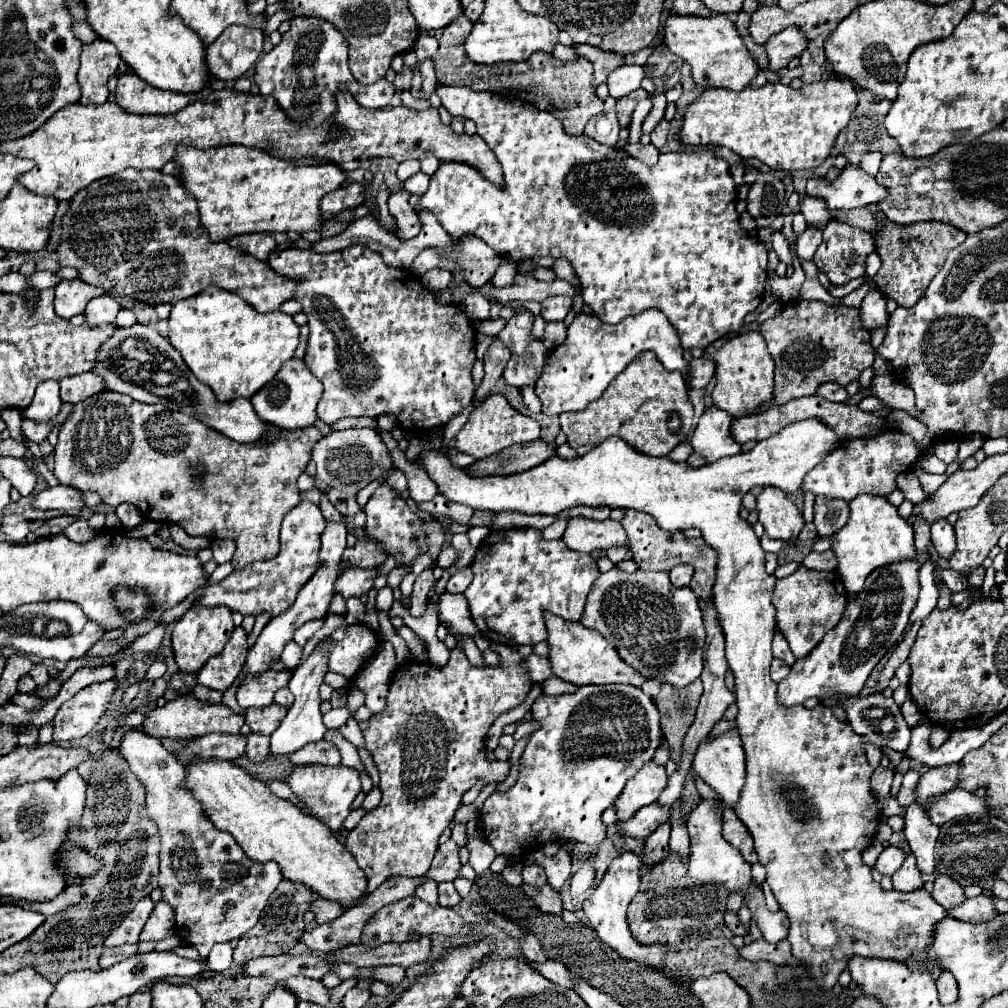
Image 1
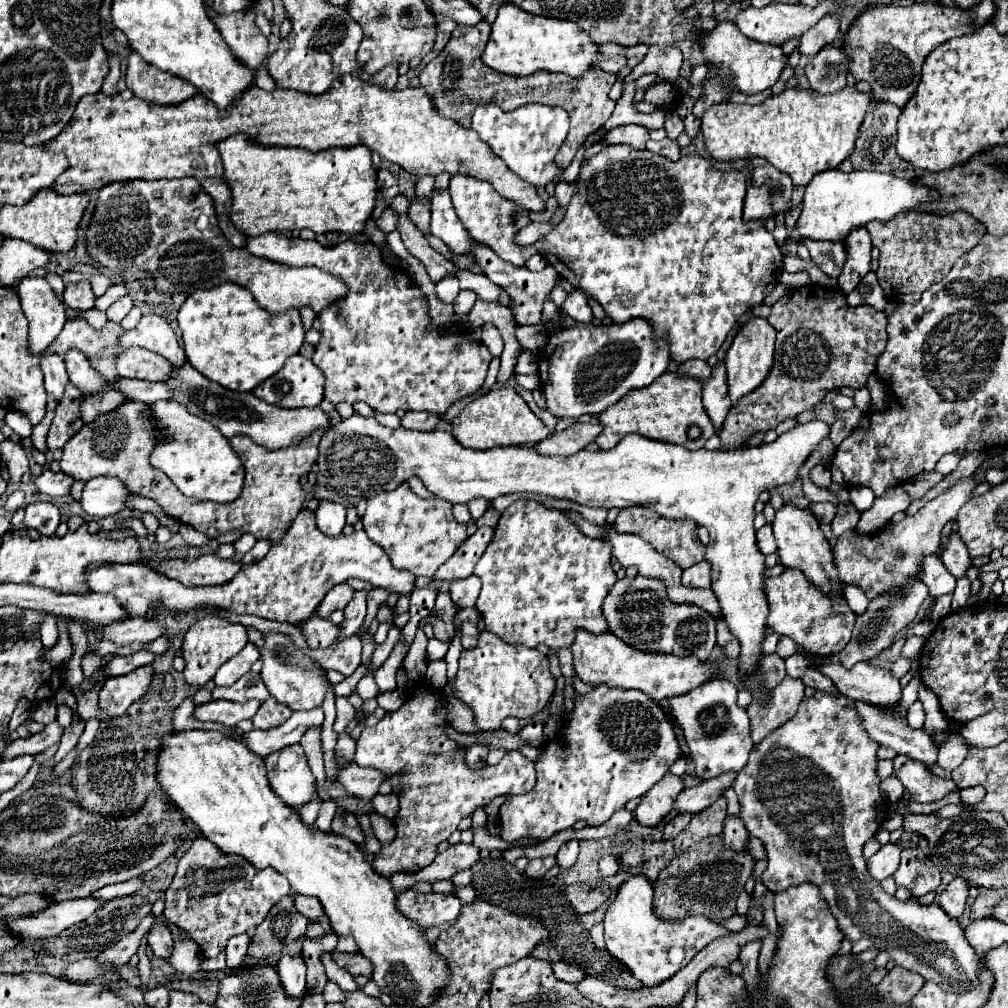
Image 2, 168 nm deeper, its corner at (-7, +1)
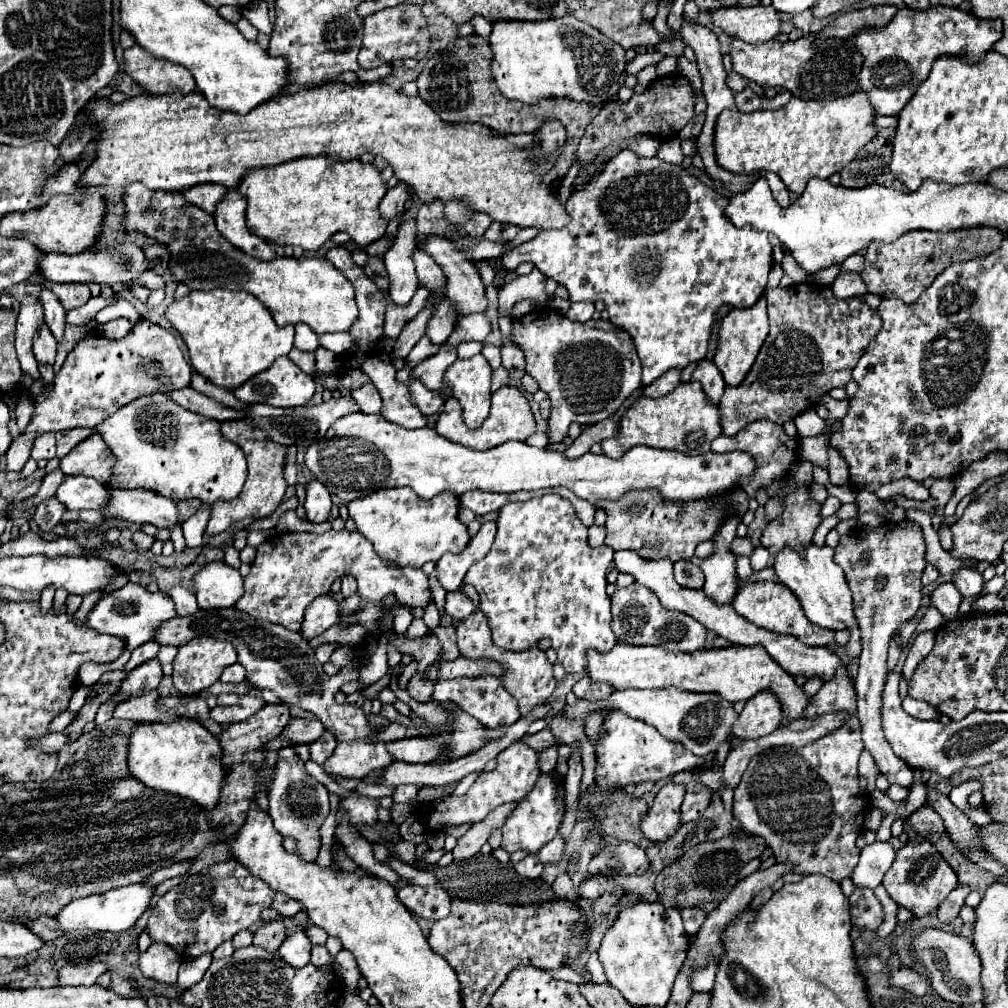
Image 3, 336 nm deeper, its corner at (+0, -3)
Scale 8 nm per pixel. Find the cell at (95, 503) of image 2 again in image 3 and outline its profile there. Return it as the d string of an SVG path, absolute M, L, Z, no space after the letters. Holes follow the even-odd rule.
M109 489L109 493L109 507L101 511L105 519L117 517L133 523L151 523L157 529L171 529L181 523L177 503L163 495L153 495L151 491L135 489Z

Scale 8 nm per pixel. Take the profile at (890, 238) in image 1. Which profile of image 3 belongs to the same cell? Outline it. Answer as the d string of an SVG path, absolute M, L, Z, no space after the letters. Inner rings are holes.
M991 227L959 229L959 231L949 231L949 233L909 231L901 235L897 241L887 243L887 245L873 241L867 249L861 277L869 293L881 295L883 299L899 297L905 303L913 303L933 283L933 279L951 263L975 259L977 255L989 255L991 251L999 249L1001 241L1003 241L1003 233Z

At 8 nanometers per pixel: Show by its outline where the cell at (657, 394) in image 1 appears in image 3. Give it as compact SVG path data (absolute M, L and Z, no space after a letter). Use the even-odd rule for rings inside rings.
M697 381L681 383L677 385L677 389L673 389L669 395L661 399L641 397L625 413L619 425L621 425L619 433L601 443L603 453L611 459L619 459L621 455L625 455L627 449L633 449L637 445L647 445L655 449L673 449L689 455L703 455L711 451L711 441L723 433L719 425L719 407L707 399L703 387Z

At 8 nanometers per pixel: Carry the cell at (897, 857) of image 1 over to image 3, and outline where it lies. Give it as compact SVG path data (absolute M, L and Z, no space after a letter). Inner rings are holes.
M875 841L867 845L865 849L861 849L861 859L851 873L851 881L855 883L855 887L875 889L877 885L881 885L881 879L891 867L893 859L895 859L895 849L891 847L891 843Z

